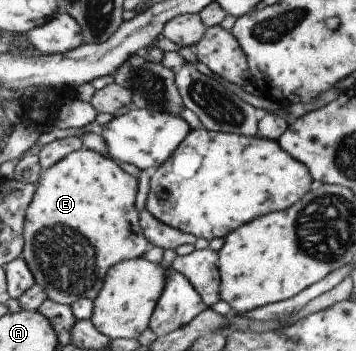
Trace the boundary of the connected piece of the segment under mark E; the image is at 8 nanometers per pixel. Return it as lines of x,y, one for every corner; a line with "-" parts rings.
86,147
70,153
65,159
43,172
43,175
39,177
37,182
34,200
27,210
22,258
27,261
33,275
36,277
36,283
39,283
47,291
49,298
60,304
74,304
82,299
96,300
97,296
100,295
100,291
104,288
104,281
109,269
119,262
141,257
153,247
149,238
143,233
143,227
140,225
140,212
137,211
137,205
135,205
137,203
137,193
139,193
139,181
137,181
136,177
123,171
115,161
102,157
101,153
89,150

